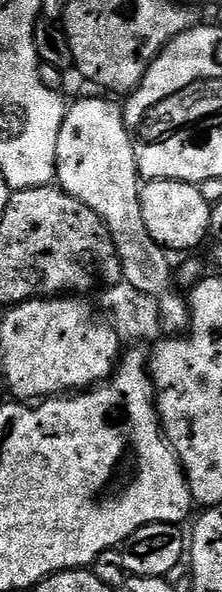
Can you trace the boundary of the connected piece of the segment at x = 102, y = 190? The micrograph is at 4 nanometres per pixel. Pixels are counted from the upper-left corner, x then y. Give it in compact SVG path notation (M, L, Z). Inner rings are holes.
M88 96L65 111L62 130L58 134L56 180L59 187L78 198L78 202L90 206L90 210L102 218L120 259L122 280L142 294L159 300L159 327L165 328L168 334L183 333L190 323L188 302L183 295L180 297L172 292L174 264L172 268L169 253L150 238L150 230L146 230L146 222L142 222L142 177L134 162L132 139L117 105L115 108L108 100Z

